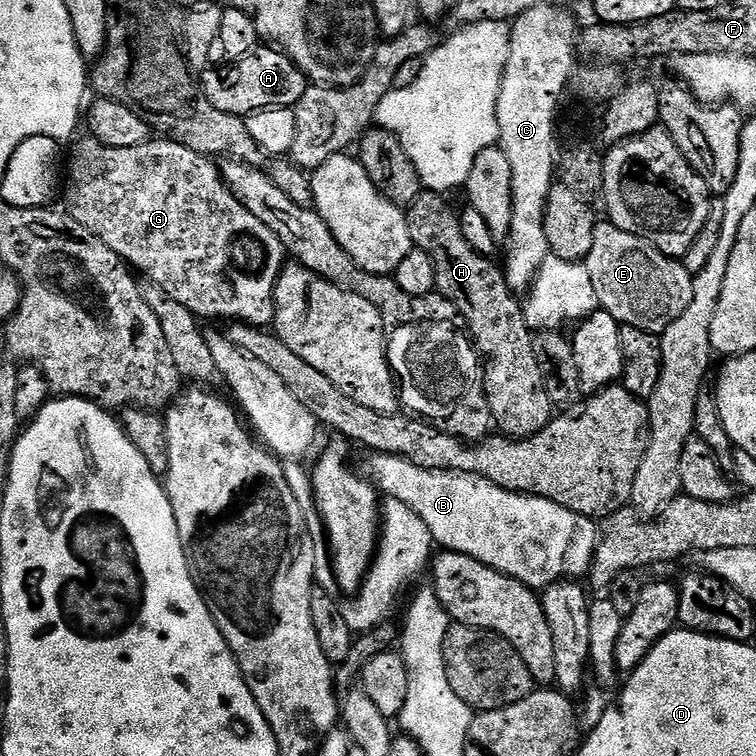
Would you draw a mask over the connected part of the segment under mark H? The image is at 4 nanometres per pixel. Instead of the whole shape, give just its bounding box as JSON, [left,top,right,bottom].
[407,190,554,440]

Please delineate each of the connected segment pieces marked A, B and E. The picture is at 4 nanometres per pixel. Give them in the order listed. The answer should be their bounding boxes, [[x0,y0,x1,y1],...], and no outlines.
[[202,46,310,118],[370,454,600,590],[586,222,693,334]]

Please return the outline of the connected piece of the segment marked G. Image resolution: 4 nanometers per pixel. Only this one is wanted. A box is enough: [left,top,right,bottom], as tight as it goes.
[66,138,285,328]

